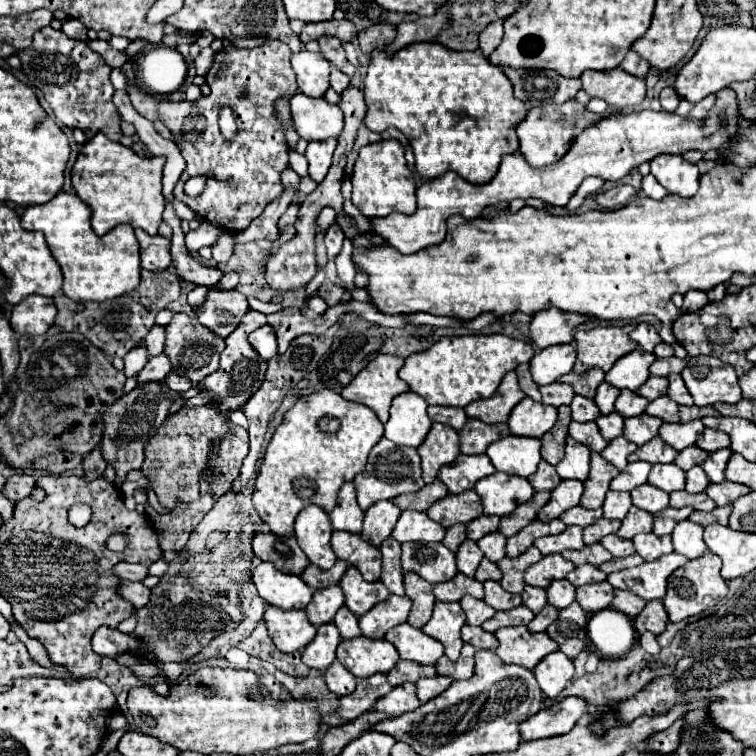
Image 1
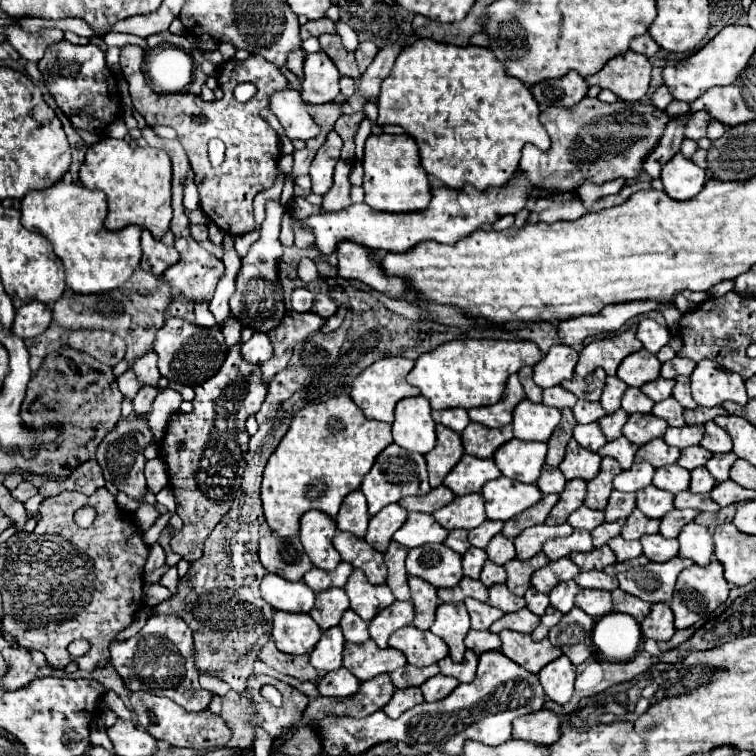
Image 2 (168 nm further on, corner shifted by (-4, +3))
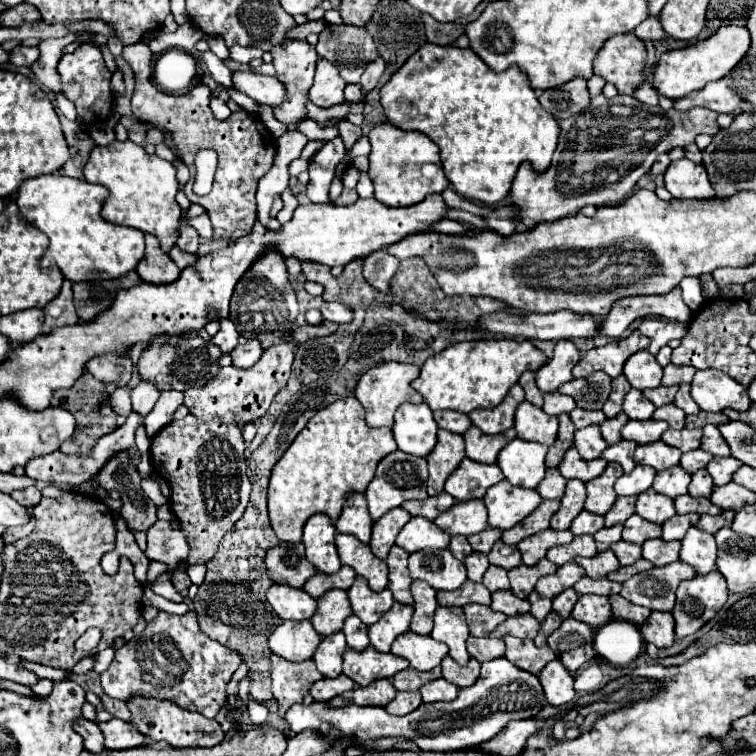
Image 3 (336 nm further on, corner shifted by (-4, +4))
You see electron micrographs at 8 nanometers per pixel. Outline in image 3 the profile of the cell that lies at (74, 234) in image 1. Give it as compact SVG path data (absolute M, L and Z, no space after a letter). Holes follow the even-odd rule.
M53 174L47 176L37 176L37 178L29 178L21 184L19 192L17 192L17 206L19 212L23 214L23 218L37 226L41 232L47 234L49 238L49 248L41 260L43 266L51 266L57 264L59 270L63 272L63 276L69 282L93 282L97 278L105 280L105 278L119 278L125 276L127 272L135 270L135 266L139 264L139 260L143 258L143 250L145 250L145 242L143 242L143 232L137 228L129 228L129 226L117 226L117 224L109 224L101 218L101 208L103 200L97 202L97 192L109 192L105 190L105 186L97 186L97 184L89 184L85 180L77 180L77 178L59 178Z

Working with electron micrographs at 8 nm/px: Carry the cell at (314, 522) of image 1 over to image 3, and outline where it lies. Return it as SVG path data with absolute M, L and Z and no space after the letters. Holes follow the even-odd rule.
M313 514L313 518L305 522L305 528L303 528L305 554L319 572L333 574L341 568L341 560L335 548L335 534L337 530L331 518L325 514Z

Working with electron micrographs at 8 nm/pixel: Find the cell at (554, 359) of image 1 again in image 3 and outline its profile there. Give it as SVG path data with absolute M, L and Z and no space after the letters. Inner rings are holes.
M559 340L555 344L555 354L551 360L547 360L537 372L537 386L541 392L555 392L561 384L573 380L573 366L581 358L579 350L571 340Z

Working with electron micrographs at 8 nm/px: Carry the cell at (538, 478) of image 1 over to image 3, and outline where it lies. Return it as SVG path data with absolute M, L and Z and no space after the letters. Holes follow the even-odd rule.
M547 468L545 478L537 486L537 492L541 494L541 498L563 498L565 484L567 480L561 476L557 468Z

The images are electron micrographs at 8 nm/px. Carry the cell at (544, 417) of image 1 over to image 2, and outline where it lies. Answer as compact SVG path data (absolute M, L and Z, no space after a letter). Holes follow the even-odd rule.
M523 399L513 411L513 431L521 441L547 441L561 419L559 409Z

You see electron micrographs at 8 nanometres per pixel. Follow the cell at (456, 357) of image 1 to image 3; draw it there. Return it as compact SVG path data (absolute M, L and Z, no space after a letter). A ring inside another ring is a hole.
M479 340L457 342L431 356L423 366L413 388L423 396L431 410L459 410L469 414L477 408L495 408L503 402L509 388L525 370L539 370L547 356L529 340Z

